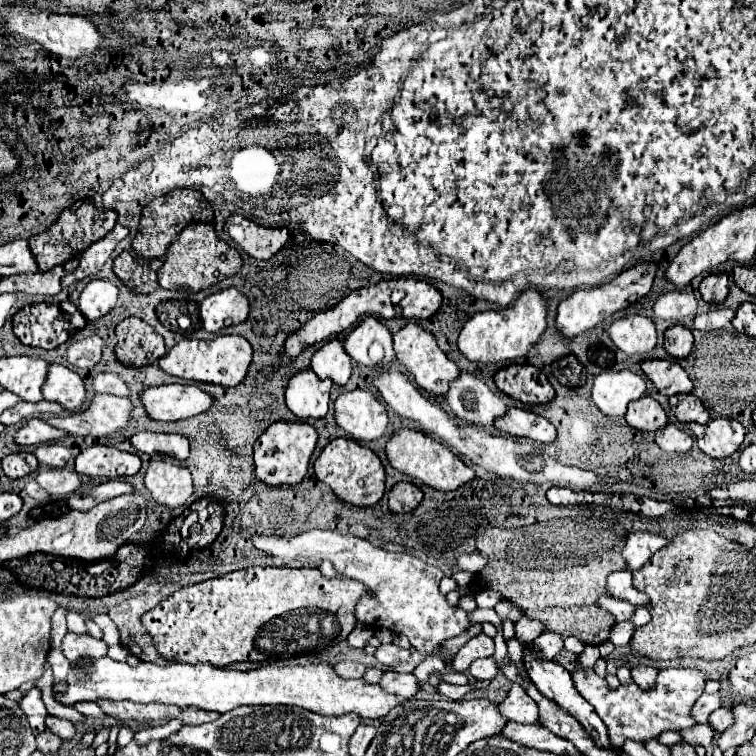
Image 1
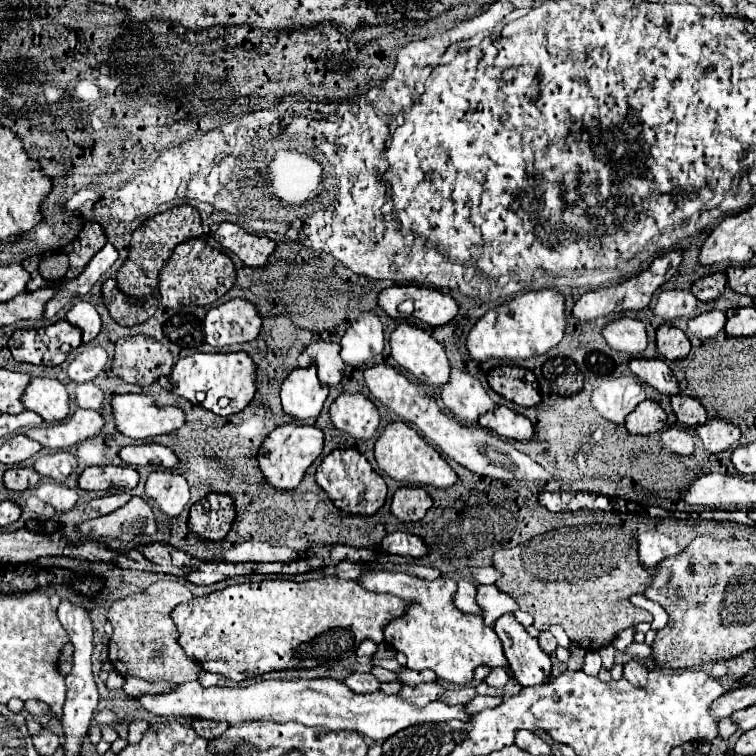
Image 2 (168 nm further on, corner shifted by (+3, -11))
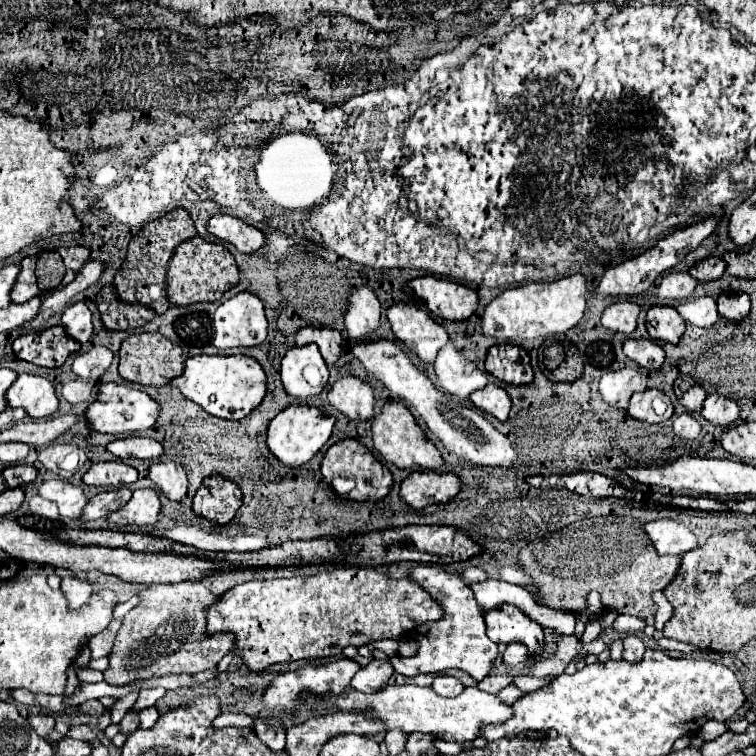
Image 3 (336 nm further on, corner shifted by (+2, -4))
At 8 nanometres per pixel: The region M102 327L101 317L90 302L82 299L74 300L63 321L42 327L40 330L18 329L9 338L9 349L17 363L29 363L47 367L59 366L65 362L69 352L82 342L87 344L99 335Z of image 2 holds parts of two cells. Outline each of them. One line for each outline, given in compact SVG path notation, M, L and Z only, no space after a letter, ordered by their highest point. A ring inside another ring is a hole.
M82 299L74 300L72 308L69 309L64 320L69 324L80 328L82 333L82 342L87 344L99 335L102 327L101 317L90 302Z
M63 320L40 330L18 329L8 341L8 350L17 363L55 367L82 344L82 333L80 328Z

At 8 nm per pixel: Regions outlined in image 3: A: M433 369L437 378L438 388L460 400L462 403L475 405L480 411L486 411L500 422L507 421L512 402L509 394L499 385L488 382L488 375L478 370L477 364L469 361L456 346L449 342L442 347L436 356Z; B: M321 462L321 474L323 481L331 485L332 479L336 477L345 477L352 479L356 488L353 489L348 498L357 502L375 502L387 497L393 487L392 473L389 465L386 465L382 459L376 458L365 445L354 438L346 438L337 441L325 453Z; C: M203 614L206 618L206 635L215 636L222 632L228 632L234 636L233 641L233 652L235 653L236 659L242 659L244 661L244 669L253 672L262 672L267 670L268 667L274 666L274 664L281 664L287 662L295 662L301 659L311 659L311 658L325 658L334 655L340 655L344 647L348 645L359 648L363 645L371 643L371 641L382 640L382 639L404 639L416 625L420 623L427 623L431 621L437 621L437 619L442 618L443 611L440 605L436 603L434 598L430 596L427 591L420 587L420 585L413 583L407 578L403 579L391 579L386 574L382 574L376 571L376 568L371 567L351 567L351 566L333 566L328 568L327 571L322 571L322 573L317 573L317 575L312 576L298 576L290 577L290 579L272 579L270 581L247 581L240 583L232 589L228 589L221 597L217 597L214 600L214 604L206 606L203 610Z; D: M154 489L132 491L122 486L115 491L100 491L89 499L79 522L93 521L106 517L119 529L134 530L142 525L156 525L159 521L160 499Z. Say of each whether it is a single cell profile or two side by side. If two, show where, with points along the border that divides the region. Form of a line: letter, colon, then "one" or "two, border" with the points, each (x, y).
A: two, border (489, 382), (483, 388), (475, 391), (469, 397), (469, 402)
B: one
C: one
D: two, border (133, 493), (128, 502), (110, 512), (106, 517)

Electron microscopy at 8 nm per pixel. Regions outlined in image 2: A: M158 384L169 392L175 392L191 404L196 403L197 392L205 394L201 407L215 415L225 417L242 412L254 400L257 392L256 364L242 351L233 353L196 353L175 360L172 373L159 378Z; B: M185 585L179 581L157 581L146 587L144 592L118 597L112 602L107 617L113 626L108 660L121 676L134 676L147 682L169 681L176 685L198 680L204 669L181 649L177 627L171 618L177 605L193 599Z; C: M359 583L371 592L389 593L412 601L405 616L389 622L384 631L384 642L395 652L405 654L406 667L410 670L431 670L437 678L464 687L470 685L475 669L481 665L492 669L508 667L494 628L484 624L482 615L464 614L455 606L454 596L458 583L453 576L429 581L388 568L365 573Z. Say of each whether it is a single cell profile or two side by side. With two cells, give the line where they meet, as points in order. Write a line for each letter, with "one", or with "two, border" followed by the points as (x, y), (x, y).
A: one
B: one
C: one

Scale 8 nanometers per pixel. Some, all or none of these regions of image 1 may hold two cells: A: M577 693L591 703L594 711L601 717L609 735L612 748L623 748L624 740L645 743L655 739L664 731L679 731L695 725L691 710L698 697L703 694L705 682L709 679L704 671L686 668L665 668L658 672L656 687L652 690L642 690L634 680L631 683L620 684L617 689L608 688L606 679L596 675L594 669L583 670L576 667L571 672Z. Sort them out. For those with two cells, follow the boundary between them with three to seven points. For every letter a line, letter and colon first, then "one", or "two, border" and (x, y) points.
A: one

